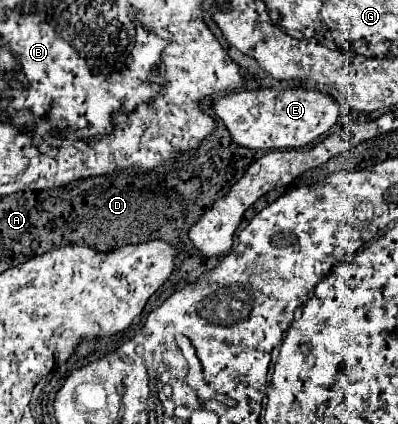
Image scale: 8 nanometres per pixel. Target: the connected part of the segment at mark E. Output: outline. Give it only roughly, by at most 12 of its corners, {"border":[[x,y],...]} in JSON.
{"border":[[244,89],[212,101],[234,143],[300,149],[338,103],[316,89]]}

